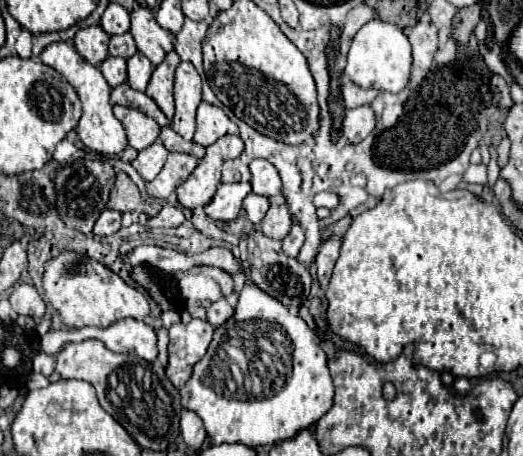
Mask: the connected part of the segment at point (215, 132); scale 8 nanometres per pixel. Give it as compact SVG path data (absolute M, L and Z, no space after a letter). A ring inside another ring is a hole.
M202 101L198 105L198 113L196 113L194 141L208 147L214 141L218 141L222 135L228 135L228 133L238 133L236 123L232 123L220 107L214 107L214 105Z

